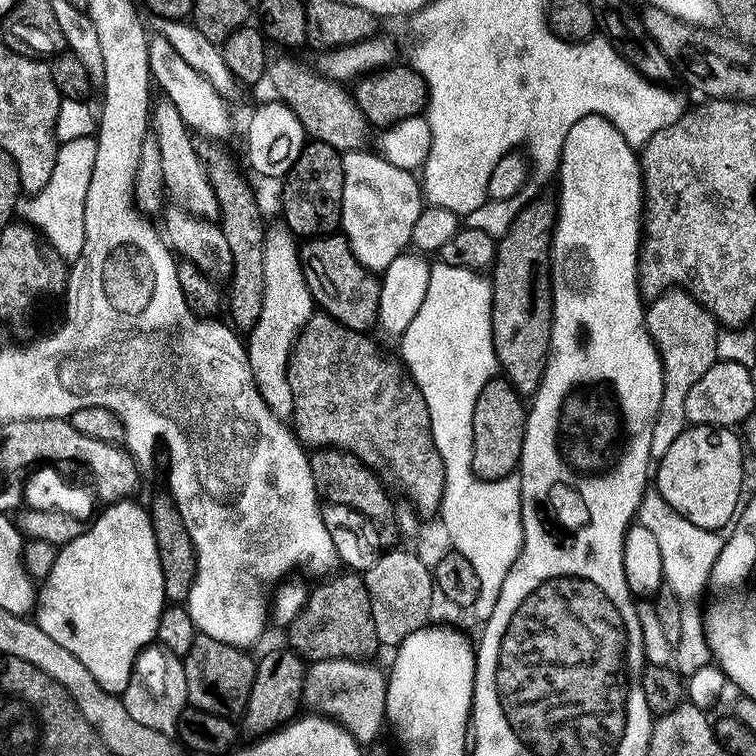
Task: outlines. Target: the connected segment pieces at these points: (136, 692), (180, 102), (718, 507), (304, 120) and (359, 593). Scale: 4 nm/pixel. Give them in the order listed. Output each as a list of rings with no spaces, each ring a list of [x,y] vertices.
[[[161,646],[143,648],[137,654],[122,699],[134,722],[142,722],[142,726],[150,726],[150,730],[158,730],[162,734],[175,733],[182,710],[189,707],[183,659]]]
[[[154,36],[149,39],[148,65],[153,81],[165,91],[165,97],[177,108],[185,125],[193,133],[201,132],[212,142],[224,142],[232,132],[232,116],[228,113],[229,101],[217,94],[210,82],[202,77],[188,62],[182,59],[168,39]]]
[[[705,424],[686,426],[682,434],[674,438],[670,450],[666,450],[655,465],[655,491],[660,492],[662,498],[666,498],[666,502],[670,502],[678,514],[682,514],[682,518],[694,522],[694,526],[727,529],[741,507],[746,448],[736,434],[730,428],[715,428]]]
[[[280,55],[284,56],[267,61],[267,83],[272,83],[278,100],[294,112],[307,135],[313,140],[326,142],[326,146],[334,146],[341,154],[363,149],[367,145],[364,143],[368,140],[370,125],[349,89],[331,76],[321,74],[315,67],[306,68],[299,64],[290,57],[293,55]]]
[[[340,570],[321,580],[324,581],[316,589],[312,588],[307,593],[307,600],[300,613],[287,626],[287,647],[291,651],[297,652],[305,662],[332,658],[372,660],[375,652],[381,651],[382,645],[378,638],[378,630],[374,630],[374,610],[370,610],[370,594],[364,585],[363,575],[351,570]]]

